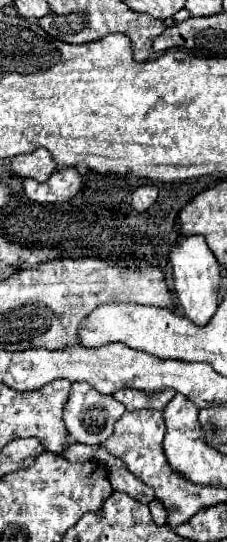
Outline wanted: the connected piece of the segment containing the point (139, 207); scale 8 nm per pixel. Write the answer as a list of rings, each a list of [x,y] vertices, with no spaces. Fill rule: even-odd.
[[[143,185],[133,193],[131,205],[133,205],[135,211],[147,211],[155,203],[157,195],[159,195],[159,187],[157,185]]]

